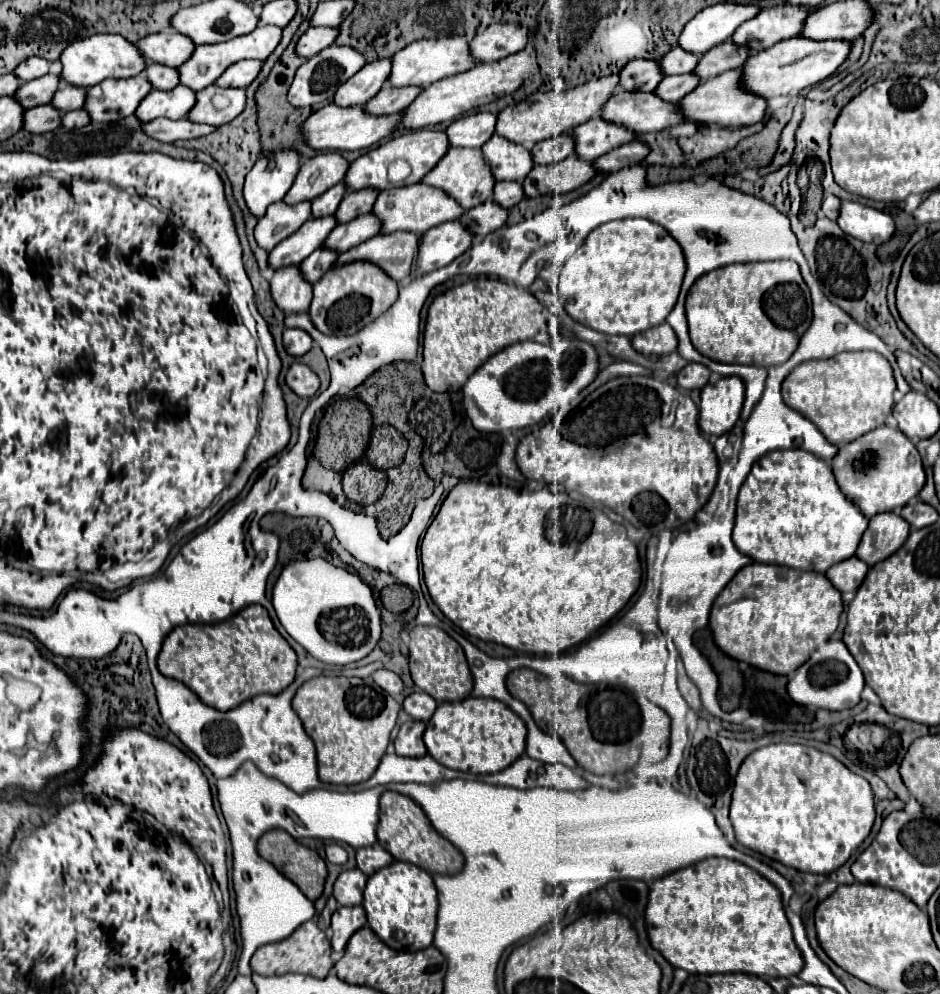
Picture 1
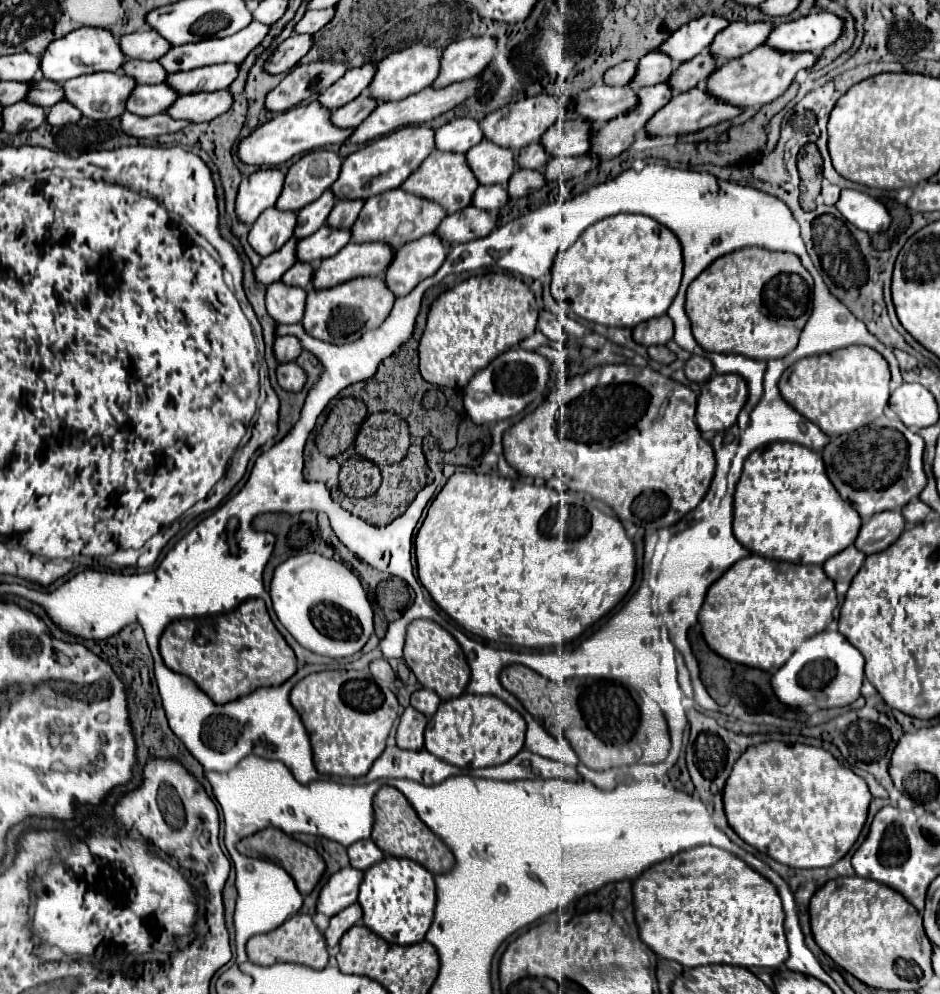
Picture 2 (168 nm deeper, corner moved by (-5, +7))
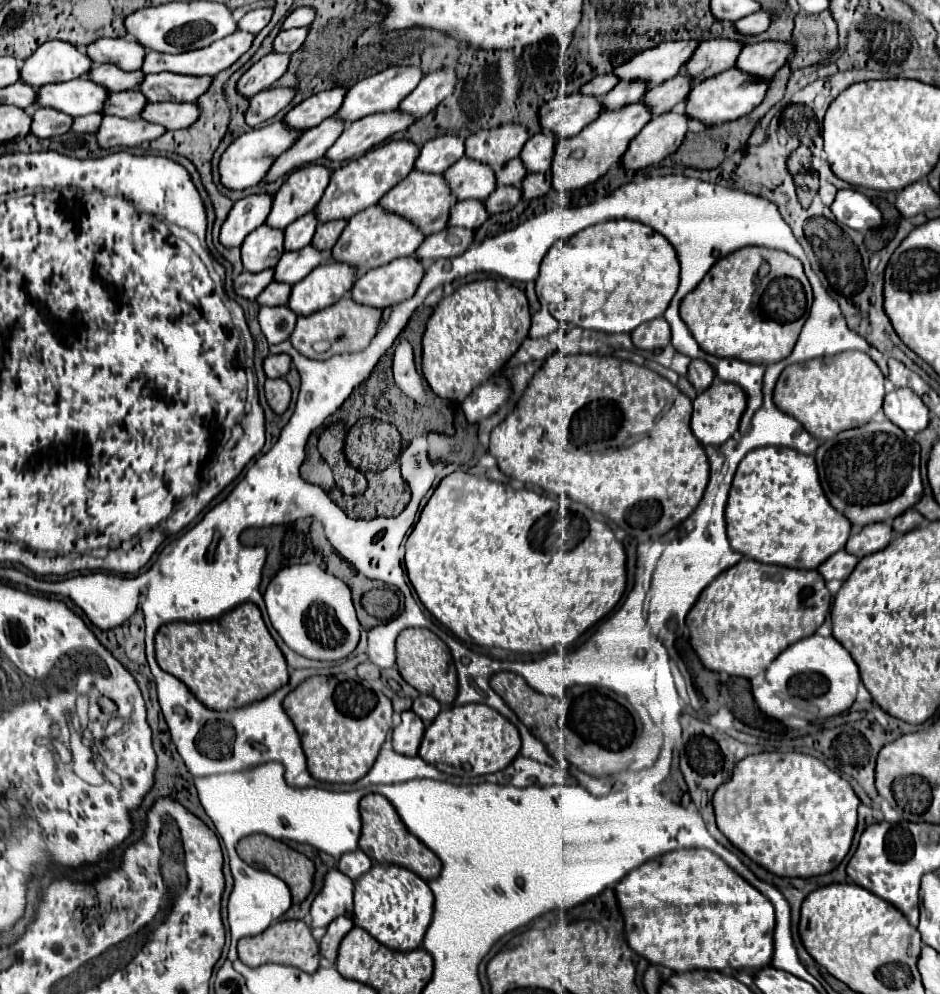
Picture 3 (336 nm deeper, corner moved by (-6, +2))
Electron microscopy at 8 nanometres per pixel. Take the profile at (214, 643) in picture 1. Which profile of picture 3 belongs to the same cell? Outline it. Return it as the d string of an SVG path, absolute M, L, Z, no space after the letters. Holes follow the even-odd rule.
M242 603L230 613L198 623L166 623L156 633L158 665L178 677L208 709L226 711L260 701L288 683L288 665L272 639L260 609Z

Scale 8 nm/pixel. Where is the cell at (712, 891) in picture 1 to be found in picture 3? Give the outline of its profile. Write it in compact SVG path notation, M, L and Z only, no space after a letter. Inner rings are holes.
M678 849L644 863L616 885L616 897L624 915L628 945L650 963L664 965L672 971L720 971L726 967L768 967L774 957L776 915L770 899L766 899L756 887L750 887L750 883L734 873L732 867L726 867L726 863L708 849Z

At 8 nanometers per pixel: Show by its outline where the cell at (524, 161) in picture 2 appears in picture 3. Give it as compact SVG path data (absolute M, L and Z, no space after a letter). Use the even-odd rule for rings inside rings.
M512 159L512 161L508 161L498 173L496 173L496 177L498 177L498 183L502 183L502 185L520 185L522 183L522 179L526 177L526 167L524 167L524 163L522 163L522 159Z

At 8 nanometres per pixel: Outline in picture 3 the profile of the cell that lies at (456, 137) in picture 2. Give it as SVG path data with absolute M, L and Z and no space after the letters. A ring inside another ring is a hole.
M442 135L438 139L430 139L430 143L422 145L420 149L416 169L426 173L444 173L460 157L464 157L464 151L464 139L458 135Z

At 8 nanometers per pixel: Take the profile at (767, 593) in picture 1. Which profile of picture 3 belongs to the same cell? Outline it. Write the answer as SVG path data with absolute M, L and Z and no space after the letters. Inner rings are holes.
M742 559L702 591L686 617L690 645L704 667L752 679L790 645L810 637L830 611L830 591L816 569L790 569Z

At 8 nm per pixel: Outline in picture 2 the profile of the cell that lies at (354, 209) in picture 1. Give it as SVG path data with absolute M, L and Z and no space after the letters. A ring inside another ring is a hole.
M337 200L331 214L327 216L327 226L331 228L349 228L357 220L363 200Z

